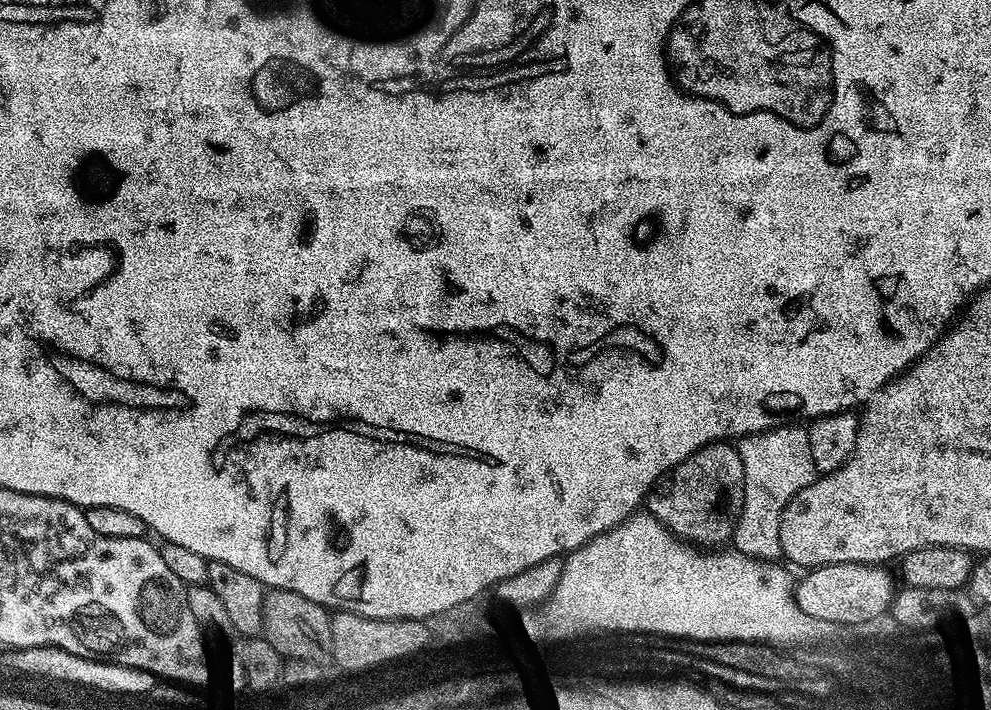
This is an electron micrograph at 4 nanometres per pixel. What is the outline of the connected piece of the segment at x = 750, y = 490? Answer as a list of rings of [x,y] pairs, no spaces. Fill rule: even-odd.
[[[781,426],[739,437],[738,447],[744,467],[744,494],[738,508],[735,551],[761,560],[779,561],[782,556],[782,514],[803,488],[818,478],[814,454],[810,454],[808,428]]]

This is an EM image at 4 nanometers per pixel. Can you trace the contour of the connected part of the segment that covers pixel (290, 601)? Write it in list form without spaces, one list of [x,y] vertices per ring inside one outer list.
[[[271,589],[265,595],[265,633],[285,659],[326,664],[332,655],[332,623],[329,611],[294,591]]]

